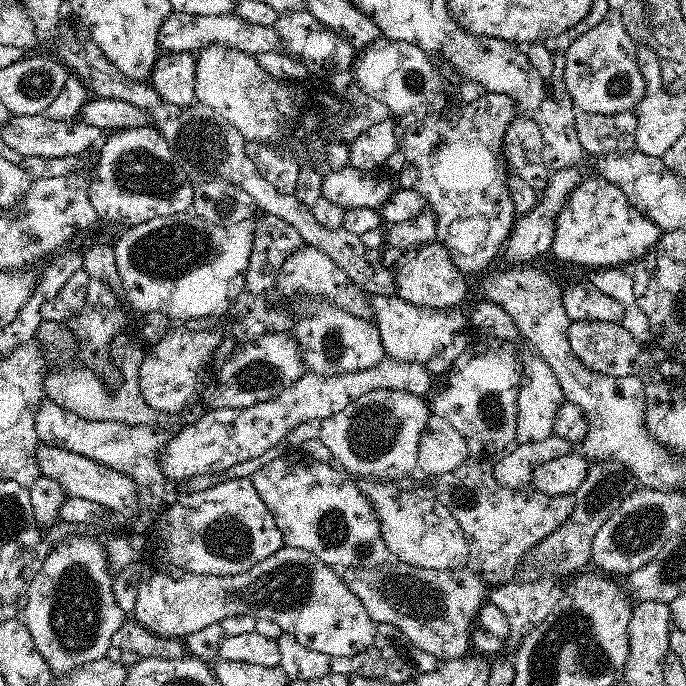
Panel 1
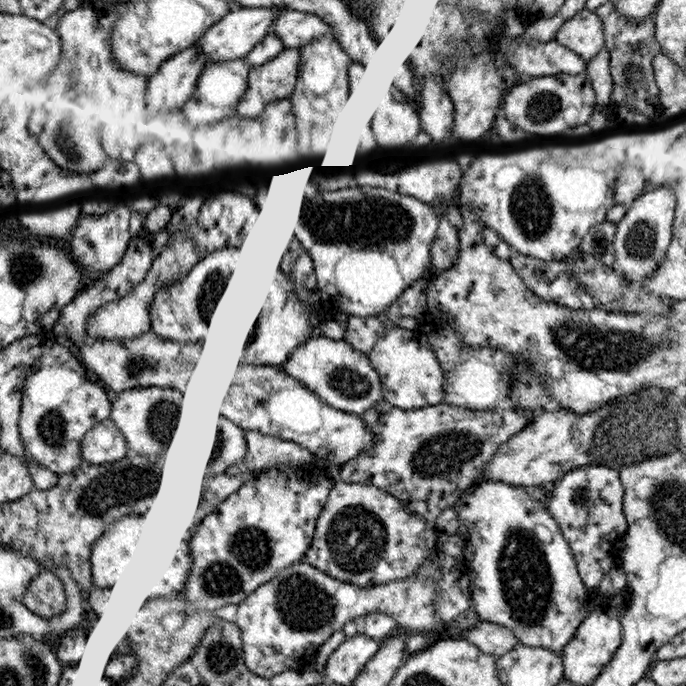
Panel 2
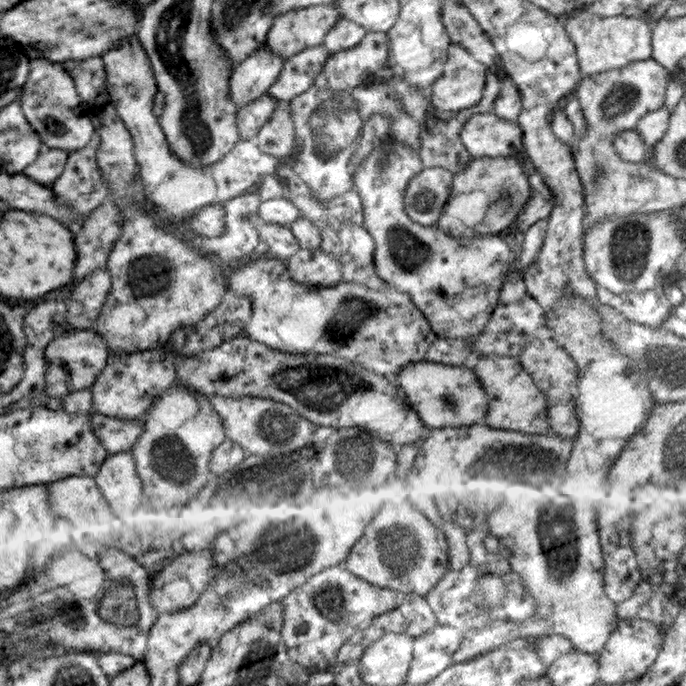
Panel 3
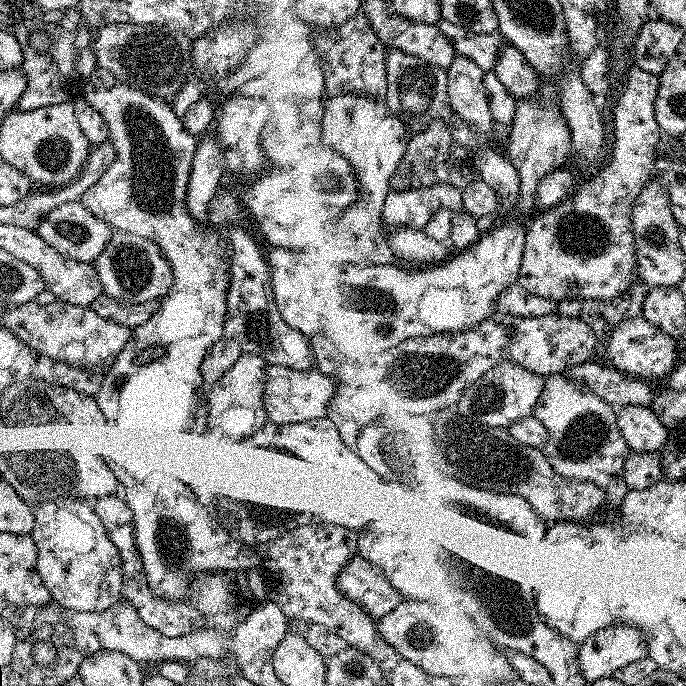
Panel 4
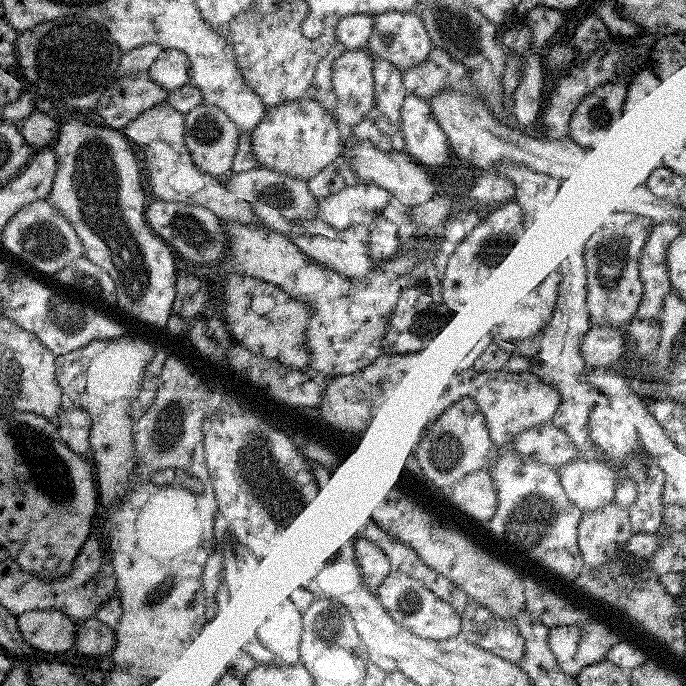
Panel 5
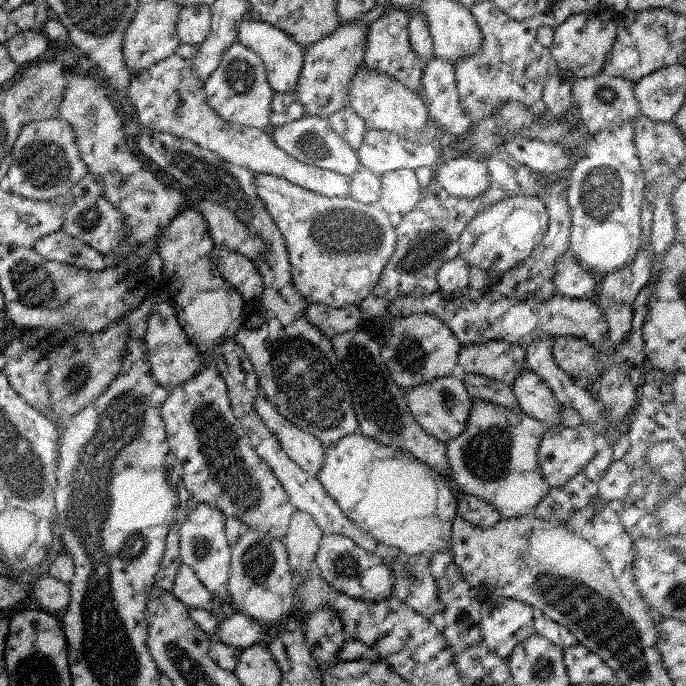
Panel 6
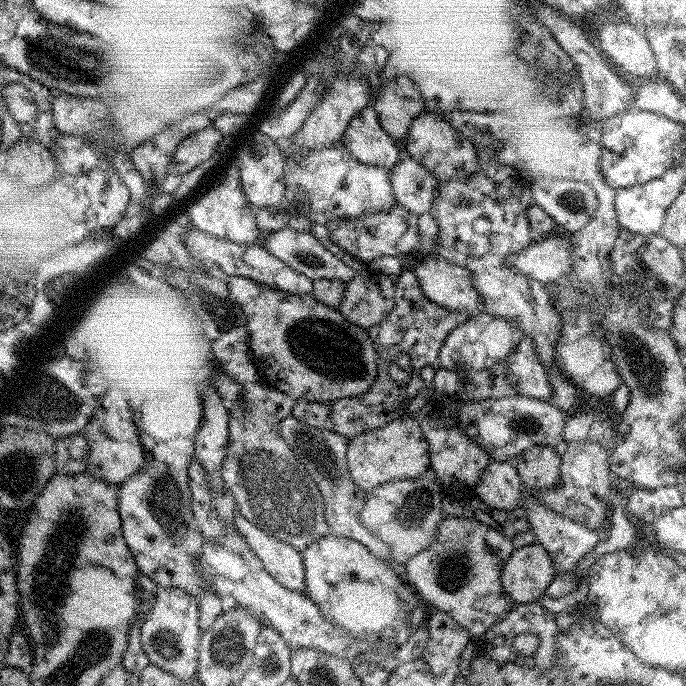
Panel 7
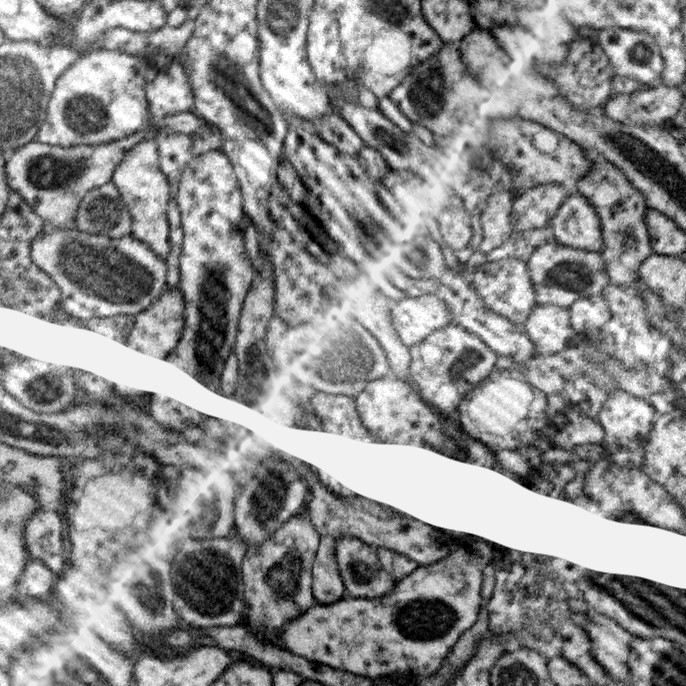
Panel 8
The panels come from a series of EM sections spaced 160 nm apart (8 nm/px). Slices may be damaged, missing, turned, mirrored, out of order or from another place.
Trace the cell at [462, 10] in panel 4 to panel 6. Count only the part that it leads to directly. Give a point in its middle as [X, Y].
[455, 37]

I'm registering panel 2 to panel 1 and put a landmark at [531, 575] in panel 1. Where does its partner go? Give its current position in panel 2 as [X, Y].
[47, 592]

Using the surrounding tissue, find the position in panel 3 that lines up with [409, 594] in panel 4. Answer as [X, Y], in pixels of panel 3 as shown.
[324, 563]

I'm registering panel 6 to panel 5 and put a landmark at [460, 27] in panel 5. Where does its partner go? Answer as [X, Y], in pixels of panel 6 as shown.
[485, 5]

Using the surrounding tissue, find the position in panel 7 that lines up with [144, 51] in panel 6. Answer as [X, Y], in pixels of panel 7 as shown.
[149, 177]

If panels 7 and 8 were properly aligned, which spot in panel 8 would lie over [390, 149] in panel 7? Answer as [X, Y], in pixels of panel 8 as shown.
[451, 25]

